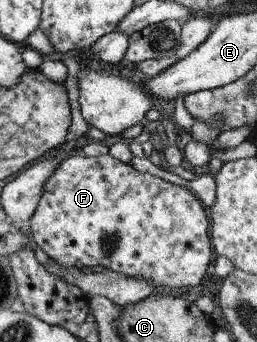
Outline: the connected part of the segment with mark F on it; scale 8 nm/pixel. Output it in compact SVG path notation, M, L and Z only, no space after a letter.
M108 153L97 157L64 157L47 178L43 193L40 195L38 204L28 222L30 223L30 236L32 236L33 246L40 256L52 259L54 262L67 267L80 268L81 266L86 266L86 268L104 268L132 278L144 279L151 282L153 288L155 286L184 288L184 286L199 285L210 262L211 242L208 233L208 219L206 220L205 209L196 196L183 186L174 185L158 178L158 176L151 176L148 173L140 174L128 163L121 163L108 155Z

